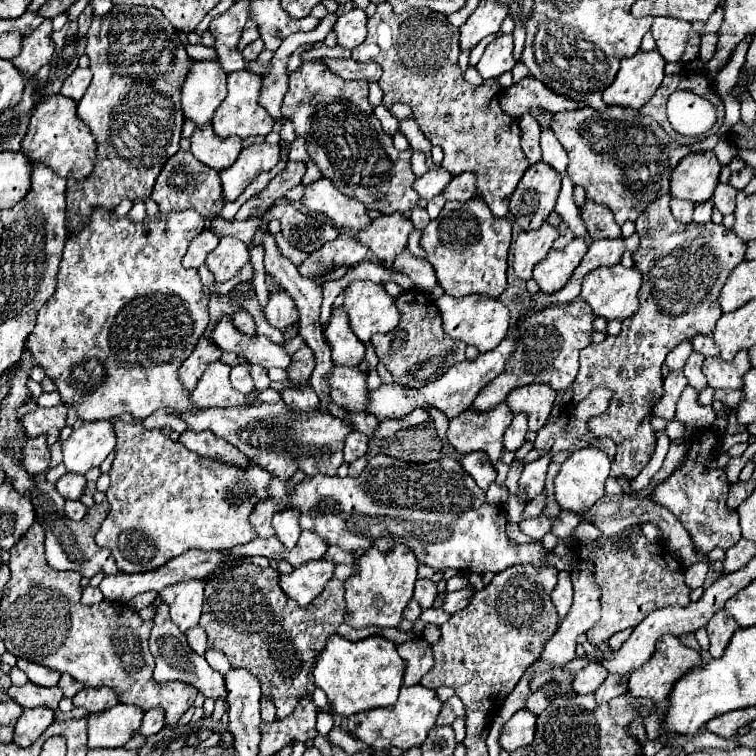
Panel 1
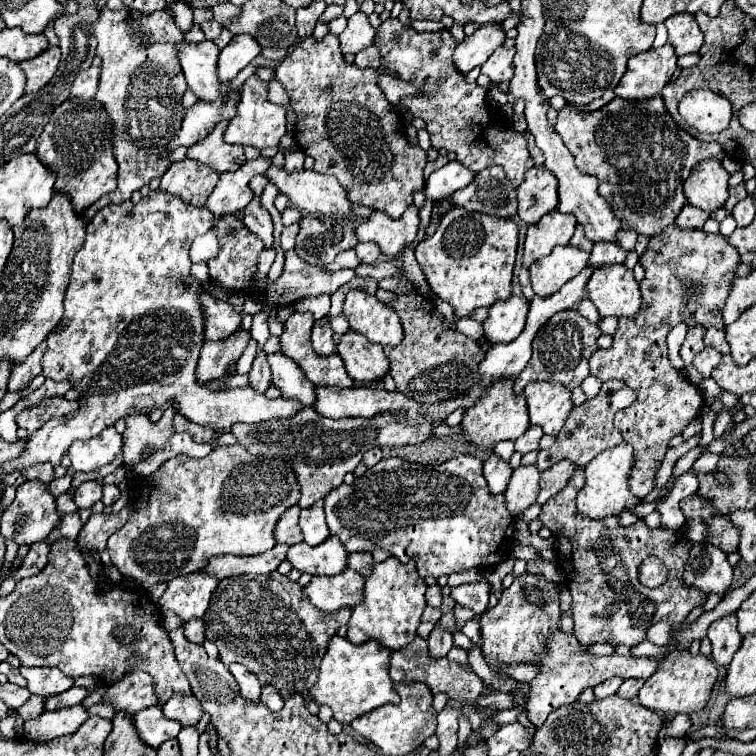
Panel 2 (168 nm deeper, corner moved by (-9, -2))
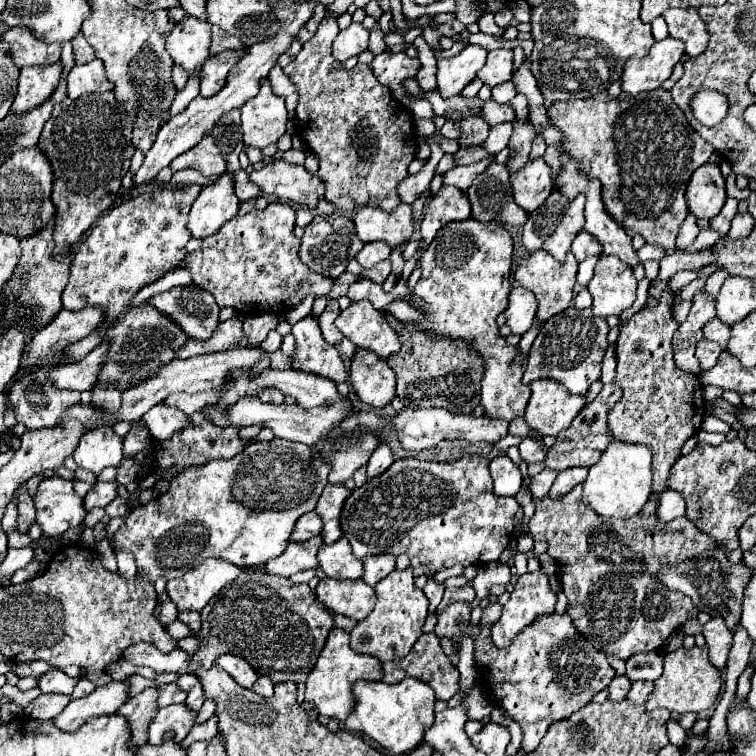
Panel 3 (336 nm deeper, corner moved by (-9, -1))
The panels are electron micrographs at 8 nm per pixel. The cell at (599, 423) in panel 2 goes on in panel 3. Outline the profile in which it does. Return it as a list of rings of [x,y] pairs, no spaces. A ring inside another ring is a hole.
[[[616,383],[604,385],[598,397],[580,411],[578,419],[574,419],[574,423],[566,431],[562,431],[562,435],[556,437],[556,443],[546,453],[544,467],[554,471],[564,471],[568,467],[592,467],[614,439],[608,429],[608,413],[620,399],[622,399],[622,389]]]

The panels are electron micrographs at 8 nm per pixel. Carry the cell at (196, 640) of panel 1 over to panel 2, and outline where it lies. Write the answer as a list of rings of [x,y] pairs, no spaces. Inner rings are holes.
[[[194,618],[194,620],[188,620],[184,624],[184,636],[194,642],[194,644],[202,644],[206,638],[204,638],[204,622],[200,618]]]

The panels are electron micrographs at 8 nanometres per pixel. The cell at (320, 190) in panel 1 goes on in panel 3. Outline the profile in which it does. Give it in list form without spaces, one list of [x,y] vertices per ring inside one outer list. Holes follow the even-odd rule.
[[[286,161],[266,163],[264,167],[254,169],[250,181],[256,183],[264,195],[276,195],[282,201],[292,201],[308,209],[316,209],[326,193],[324,183],[316,173]]]

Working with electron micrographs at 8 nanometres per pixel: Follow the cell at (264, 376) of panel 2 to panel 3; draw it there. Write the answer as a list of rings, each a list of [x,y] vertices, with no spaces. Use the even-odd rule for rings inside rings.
[[[266,387],[266,389],[262,389],[262,391],[258,391],[258,399],[262,399],[264,403],[282,403],[282,391],[280,389],[276,389],[276,387]]]

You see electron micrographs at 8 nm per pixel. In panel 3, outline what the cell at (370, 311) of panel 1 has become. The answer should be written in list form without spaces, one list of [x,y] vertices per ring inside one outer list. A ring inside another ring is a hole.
[[[354,301],[348,309],[342,309],[336,327],[356,347],[374,351],[380,359],[388,359],[400,349],[398,335],[388,325],[386,317],[366,301]]]

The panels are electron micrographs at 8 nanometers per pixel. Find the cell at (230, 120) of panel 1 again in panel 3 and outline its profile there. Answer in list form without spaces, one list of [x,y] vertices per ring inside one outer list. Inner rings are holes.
[[[262,79],[260,93],[248,99],[240,111],[246,147],[264,149],[270,143],[276,143],[286,131],[288,111],[284,99],[272,93],[268,79]]]

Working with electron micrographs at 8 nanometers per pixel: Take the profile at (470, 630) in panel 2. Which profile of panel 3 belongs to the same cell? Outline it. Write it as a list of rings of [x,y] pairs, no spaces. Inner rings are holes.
[[[494,601],[494,605],[490,605],[484,613],[482,613],[482,619],[480,619],[480,627],[490,627],[496,619],[498,619],[498,615],[500,615],[500,609],[502,609],[502,605],[498,603],[498,601]]]

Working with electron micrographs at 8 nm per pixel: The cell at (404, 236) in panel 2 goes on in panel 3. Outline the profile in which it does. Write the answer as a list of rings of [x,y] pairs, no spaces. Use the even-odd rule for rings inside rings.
[[[402,203],[394,213],[386,213],[378,207],[362,207],[354,215],[354,225],[364,243],[386,241],[390,247],[406,243],[416,231],[412,207],[406,203]]]

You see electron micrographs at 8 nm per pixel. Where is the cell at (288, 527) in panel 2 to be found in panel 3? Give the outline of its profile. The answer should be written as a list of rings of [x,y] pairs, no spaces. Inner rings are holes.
[[[310,511],[310,513],[302,515],[298,519],[298,523],[294,525],[290,541],[300,541],[302,543],[302,541],[308,541],[308,539],[316,537],[320,531],[322,531],[322,521],[314,511]]]

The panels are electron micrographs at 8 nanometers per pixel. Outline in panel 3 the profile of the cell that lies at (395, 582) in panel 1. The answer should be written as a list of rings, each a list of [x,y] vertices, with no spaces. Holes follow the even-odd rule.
[[[410,567],[404,571],[394,569],[390,575],[386,575],[386,579],[380,579],[376,583],[374,591],[378,595],[376,607],[350,631],[350,647],[358,653],[378,657],[380,661],[400,659],[406,655],[406,651],[412,649],[416,639],[422,635],[422,625],[428,615],[428,599],[422,589],[414,585],[414,575]]]

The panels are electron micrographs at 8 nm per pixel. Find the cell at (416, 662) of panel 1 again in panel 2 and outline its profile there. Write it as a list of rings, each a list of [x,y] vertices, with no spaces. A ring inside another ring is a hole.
[[[436,624],[434,630],[428,636],[428,644],[430,644],[430,656],[432,658],[446,656],[448,650],[452,648],[452,634],[450,634],[450,630],[446,630],[440,624]]]

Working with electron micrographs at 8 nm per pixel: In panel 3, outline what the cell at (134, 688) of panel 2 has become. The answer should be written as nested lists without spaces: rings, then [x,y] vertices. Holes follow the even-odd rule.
[[[174,683],[158,685],[156,689],[158,689],[158,705],[160,705],[160,707],[172,705],[172,703],[184,703],[184,699],[186,699],[186,693],[180,691]]]

